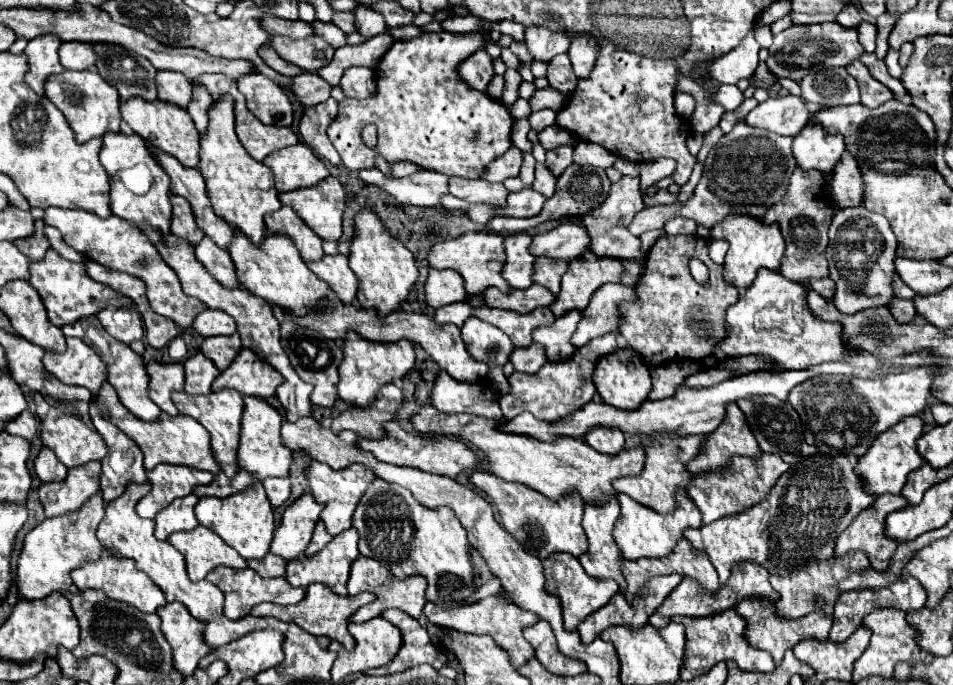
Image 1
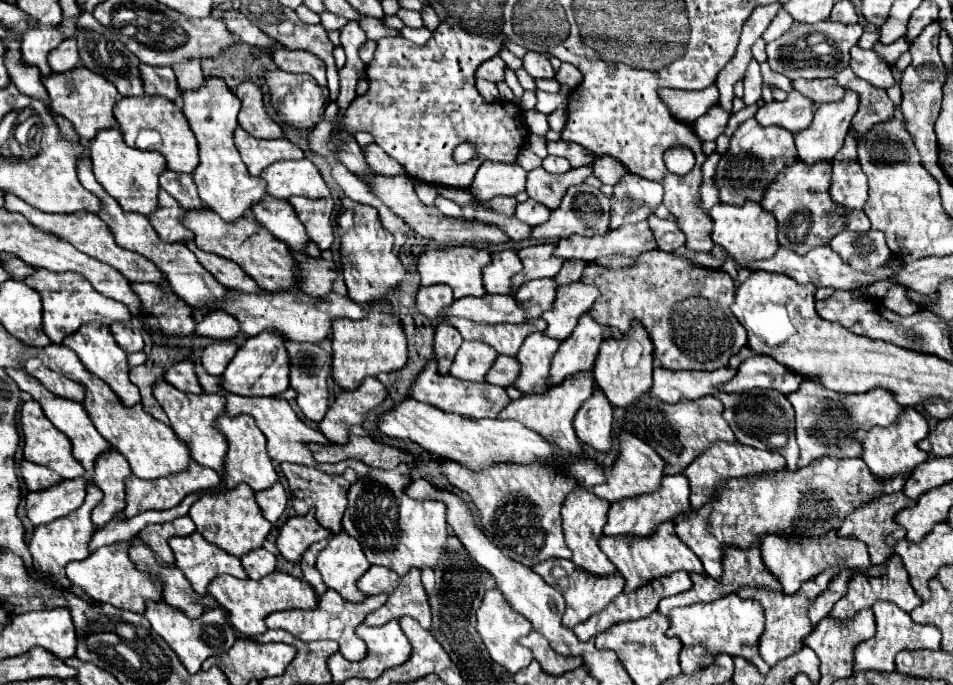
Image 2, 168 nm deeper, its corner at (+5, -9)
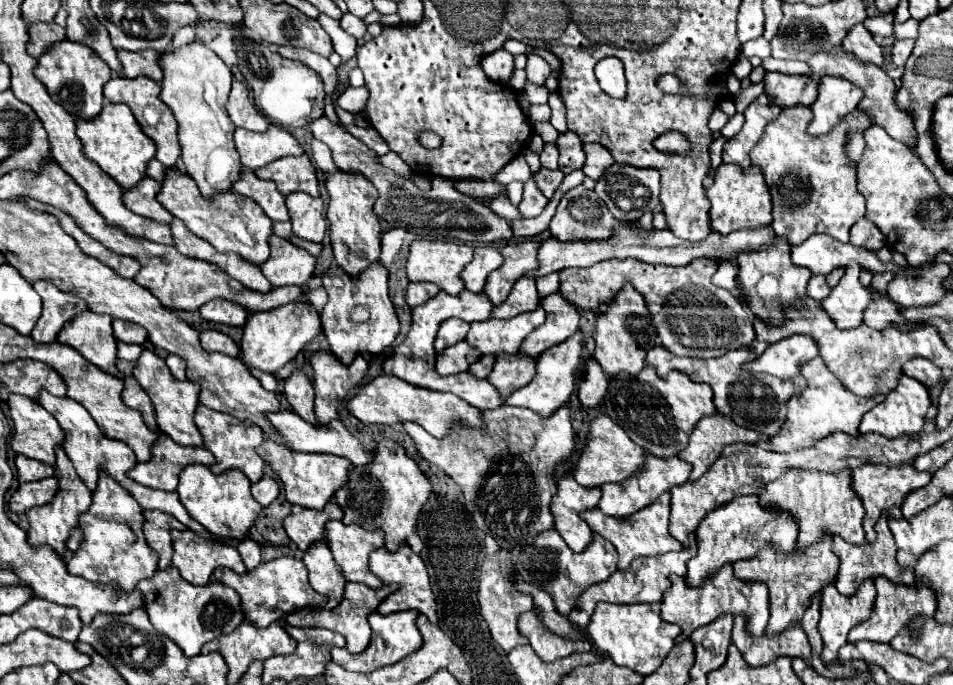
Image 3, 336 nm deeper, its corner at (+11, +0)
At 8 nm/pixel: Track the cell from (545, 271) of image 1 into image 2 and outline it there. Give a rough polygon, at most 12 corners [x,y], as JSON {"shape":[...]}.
{"shape":[[553,279],[527,281],[515,299],[527,319],[541,317],[555,299]]}

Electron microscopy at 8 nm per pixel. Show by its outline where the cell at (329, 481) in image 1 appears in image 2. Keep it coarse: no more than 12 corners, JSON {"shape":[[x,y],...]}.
{"shape":[[283,463],[291,505],[341,531],[353,469],[329,475],[315,467]]}

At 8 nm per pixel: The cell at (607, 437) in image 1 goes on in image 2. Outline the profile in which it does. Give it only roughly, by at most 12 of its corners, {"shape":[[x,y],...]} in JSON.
{"shape":[[597,389],[575,415],[577,437],[611,447],[611,403]]}

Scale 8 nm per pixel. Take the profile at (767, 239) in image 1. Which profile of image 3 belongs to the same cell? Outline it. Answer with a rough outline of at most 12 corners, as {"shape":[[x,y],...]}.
{"shape":[[721,164],[707,188],[711,228],[771,224],[759,168]]}

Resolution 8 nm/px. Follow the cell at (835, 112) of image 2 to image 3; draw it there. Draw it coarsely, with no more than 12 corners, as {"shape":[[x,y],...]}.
{"shape":[[825,76],[811,104],[809,136],[831,132],[861,100],[861,88]]}

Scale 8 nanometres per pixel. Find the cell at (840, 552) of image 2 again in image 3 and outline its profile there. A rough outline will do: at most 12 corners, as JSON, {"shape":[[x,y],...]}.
{"shape":[[787,472],[759,496],[793,516],[795,550],[825,534],[863,544],[851,474]]}

